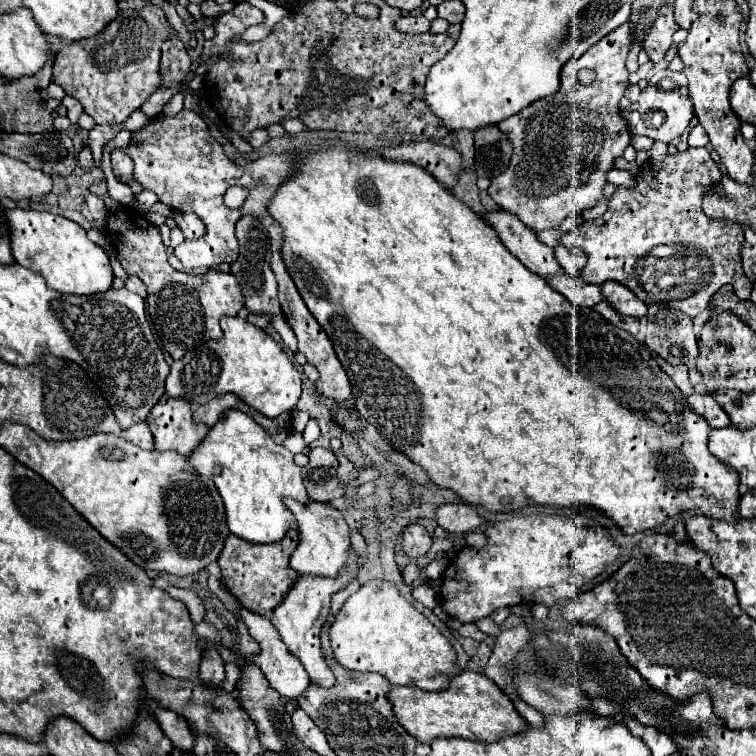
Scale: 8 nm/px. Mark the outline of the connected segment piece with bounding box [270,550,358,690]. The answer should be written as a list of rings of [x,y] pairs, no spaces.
[[[352,550],[350,552],[350,564],[340,572],[338,578],[320,578],[320,576],[302,576],[296,580],[292,590],[286,594],[286,598],[274,608],[272,612],[272,624],[280,632],[280,638],[284,640],[286,648],[292,650],[292,654],[302,662],[304,670],[308,672],[312,684],[318,684],[324,690],[330,690],[336,682],[332,670],[326,664],[326,656],[320,648],[320,628],[328,618],[328,608],[330,608],[330,598],[334,592],[344,588],[354,576],[356,576],[356,562],[358,556]]]

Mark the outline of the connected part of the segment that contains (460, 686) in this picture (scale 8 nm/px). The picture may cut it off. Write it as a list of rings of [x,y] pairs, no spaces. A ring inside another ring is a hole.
[[[462,672],[454,676],[448,688],[438,692],[426,692],[410,686],[392,686],[388,700],[394,708],[398,722],[420,742],[432,742],[438,736],[458,736],[470,740],[496,742],[506,736],[514,736],[526,728],[524,718],[516,712],[508,696],[484,674]]]

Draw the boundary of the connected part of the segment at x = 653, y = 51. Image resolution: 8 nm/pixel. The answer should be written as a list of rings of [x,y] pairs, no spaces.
[[[664,4],[652,26],[652,34],[648,34],[648,38],[644,40],[644,48],[652,62],[660,62],[666,56],[668,48],[672,46],[672,34],[676,30],[678,30],[678,24],[674,20],[672,4]]]

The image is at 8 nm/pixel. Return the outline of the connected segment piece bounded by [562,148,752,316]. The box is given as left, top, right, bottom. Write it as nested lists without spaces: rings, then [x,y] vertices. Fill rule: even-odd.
[[[688,148],[676,156],[666,156],[662,162],[644,162],[642,172],[644,176],[638,178],[638,186],[634,190],[618,188],[608,200],[608,210],[602,216],[584,220],[574,232],[564,236],[562,244],[582,248],[588,256],[582,278],[592,284],[604,284],[608,280],[622,282],[646,304],[684,300],[684,312],[688,316],[698,316],[724,284],[732,284],[736,296],[748,300],[752,284],[742,270],[742,228],[730,222],[712,220],[702,212],[702,196],[706,188],[722,178],[716,162],[710,158],[710,152],[706,148]]]

